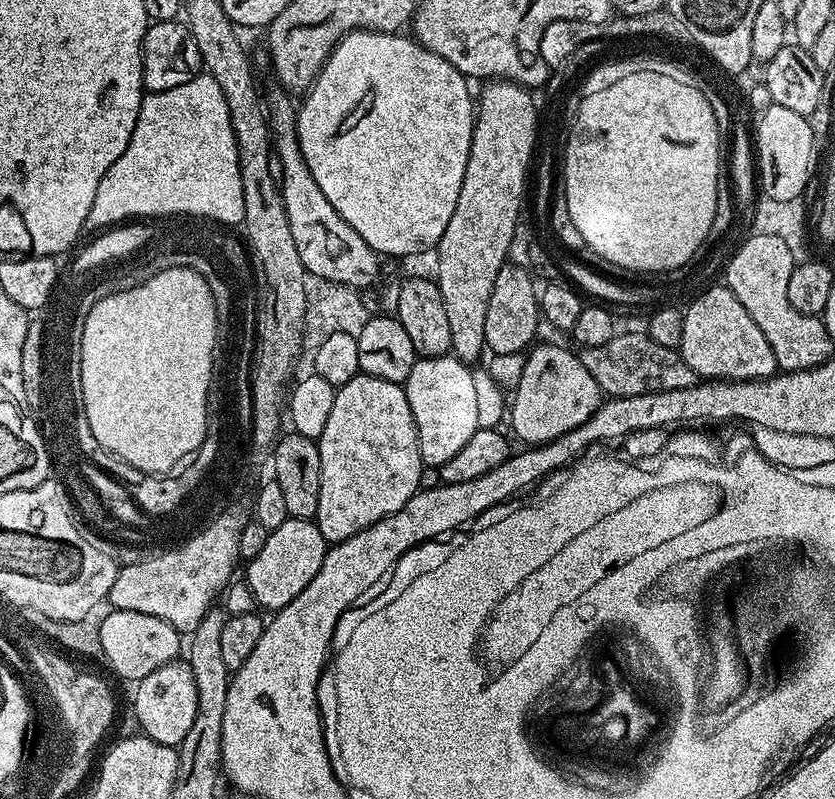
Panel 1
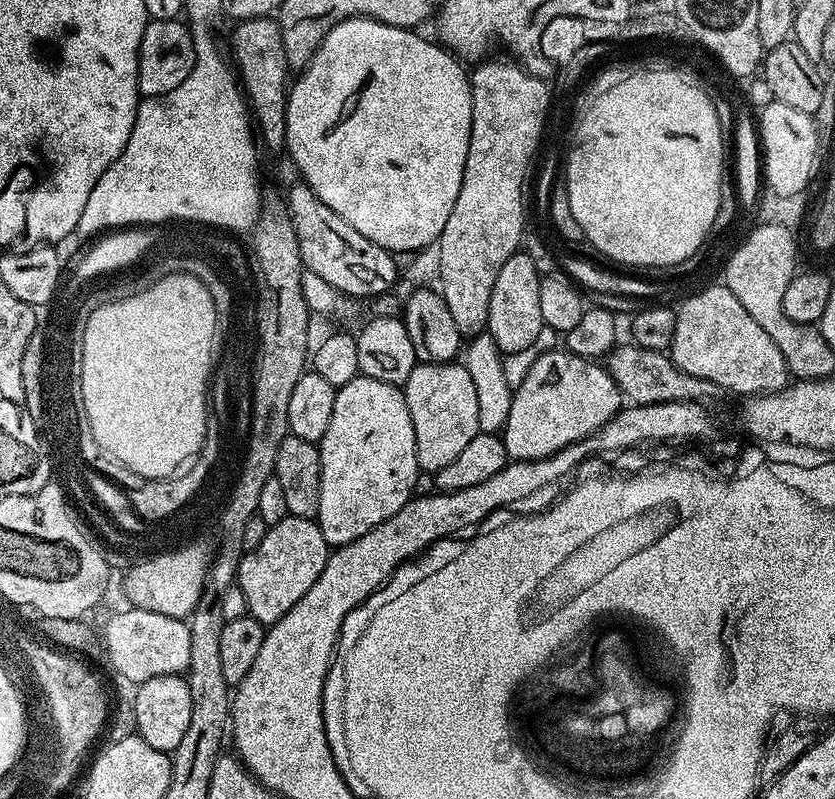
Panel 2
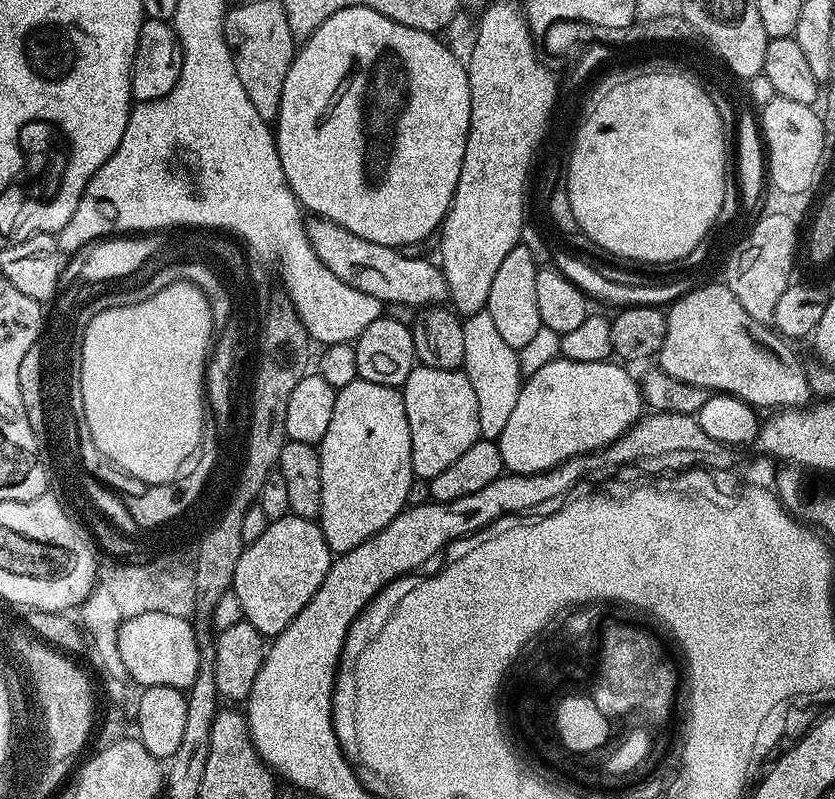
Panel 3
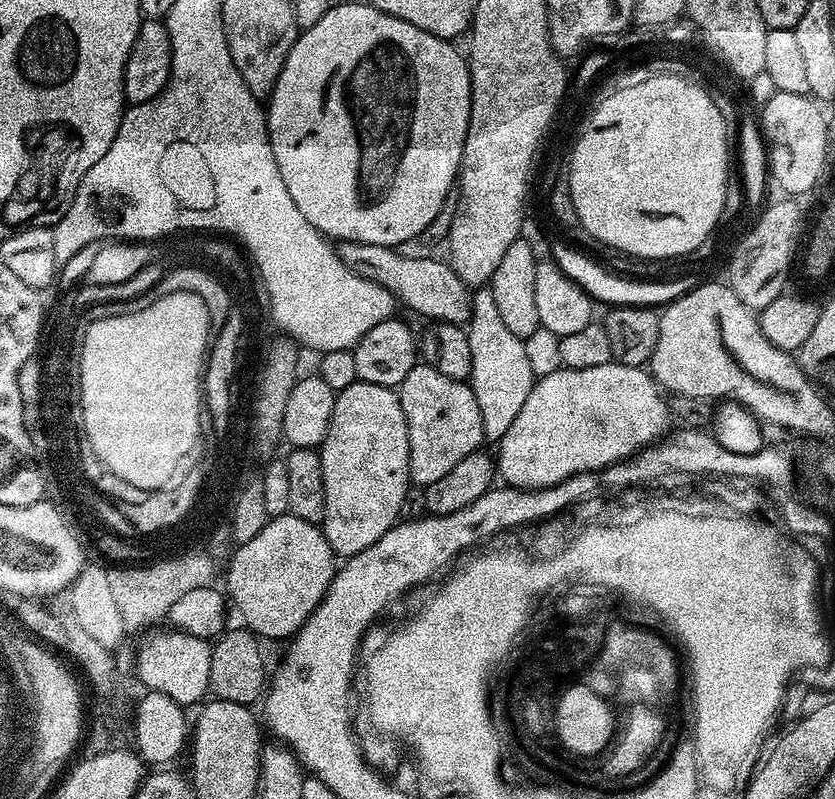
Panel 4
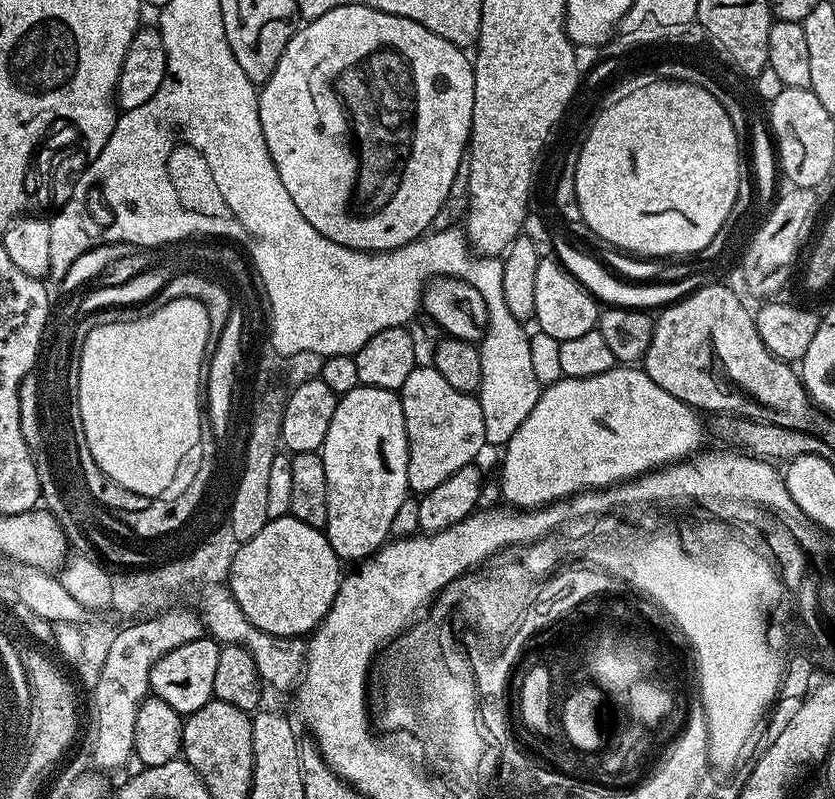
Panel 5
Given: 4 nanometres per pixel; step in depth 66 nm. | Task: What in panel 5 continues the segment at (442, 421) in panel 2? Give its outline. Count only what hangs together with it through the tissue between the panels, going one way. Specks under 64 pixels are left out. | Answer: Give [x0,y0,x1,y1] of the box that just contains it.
[398,366,486,494]

